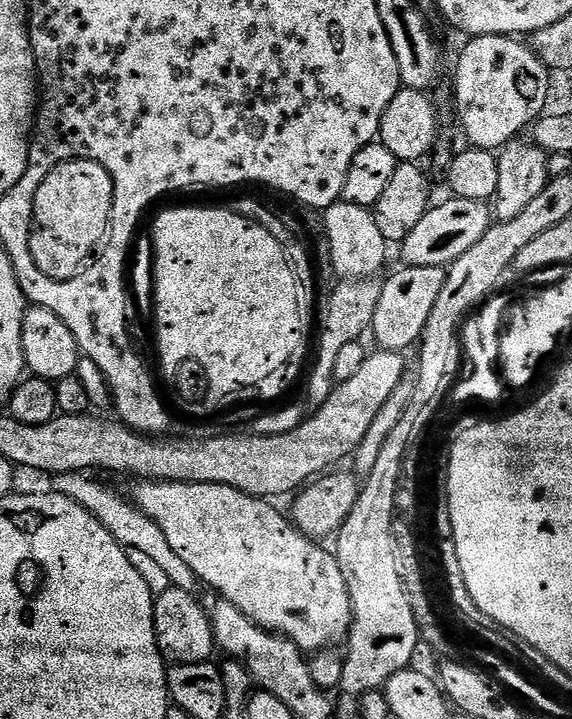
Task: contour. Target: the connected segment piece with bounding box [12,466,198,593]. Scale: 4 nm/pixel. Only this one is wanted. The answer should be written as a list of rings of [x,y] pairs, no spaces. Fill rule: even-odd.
[[[28,466],[15,467],[12,472],[12,489],[13,493],[18,496],[44,497],[49,494],[70,498],[98,521],[106,533],[111,535],[122,548],[127,551],[138,551],[151,558],[169,576],[173,587],[193,593],[198,586],[196,576],[190,570],[190,566],[187,566],[186,562],[178,558],[170,549],[170,544],[166,542],[165,535],[162,534],[162,530],[158,529],[157,524],[129,501],[124,502],[114,493],[104,490],[86,477],[87,475],[77,472],[53,474],[30,470]]]

